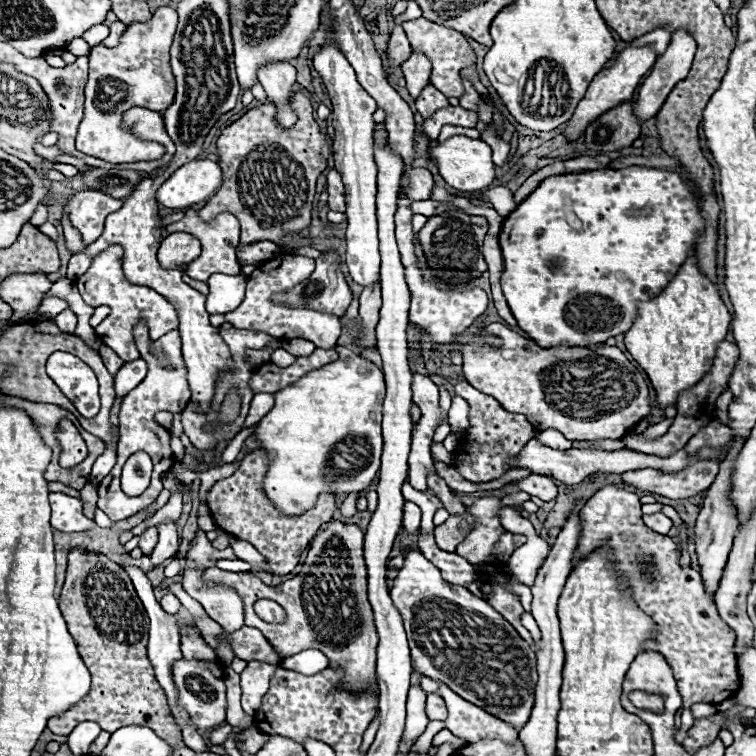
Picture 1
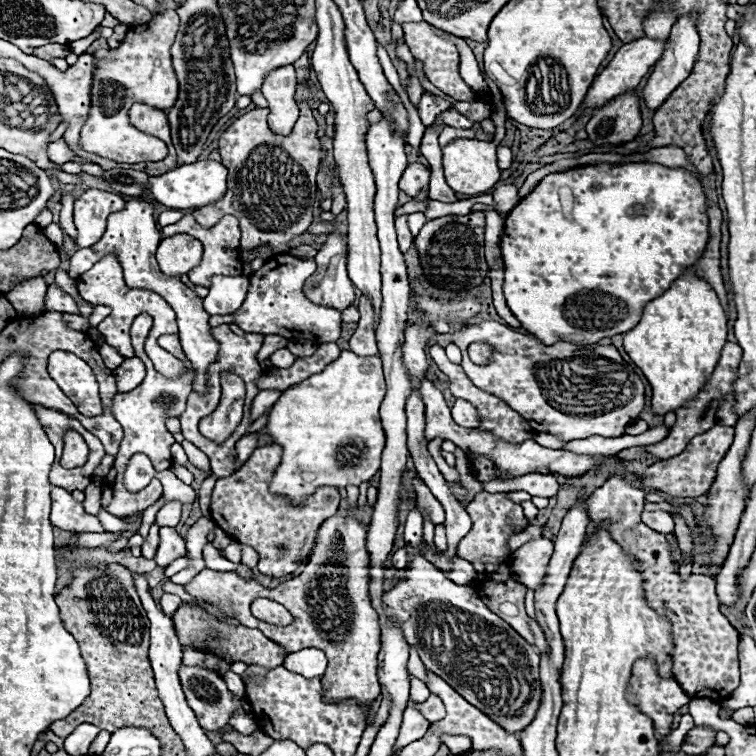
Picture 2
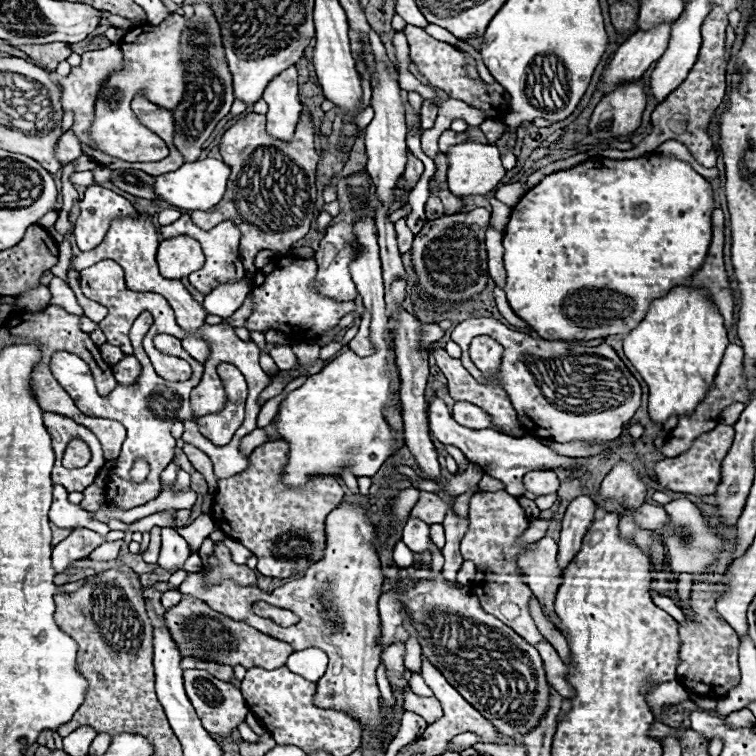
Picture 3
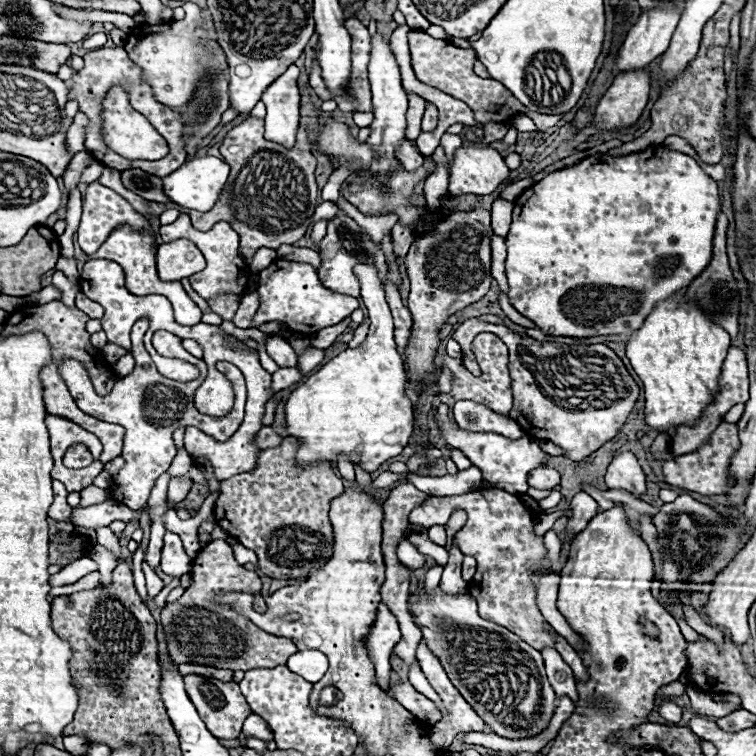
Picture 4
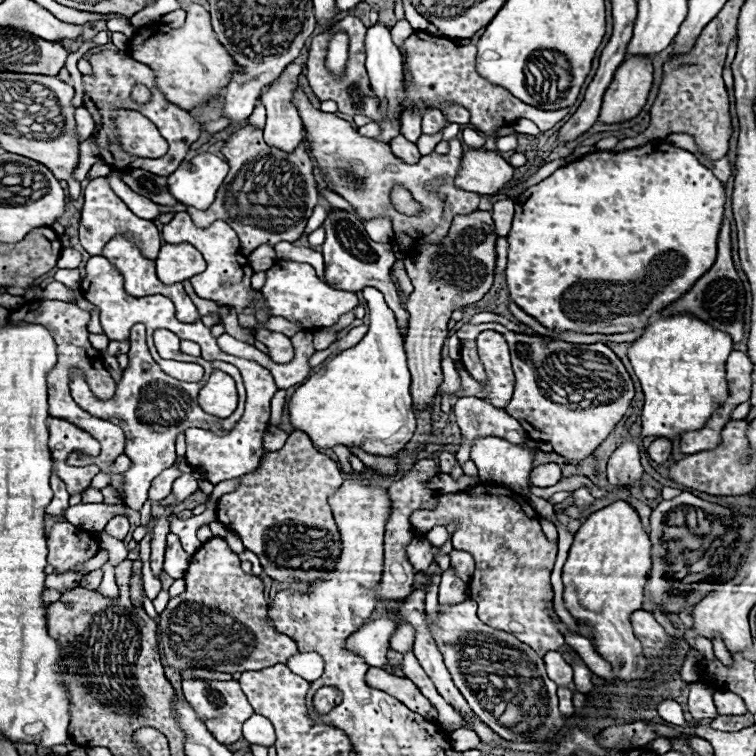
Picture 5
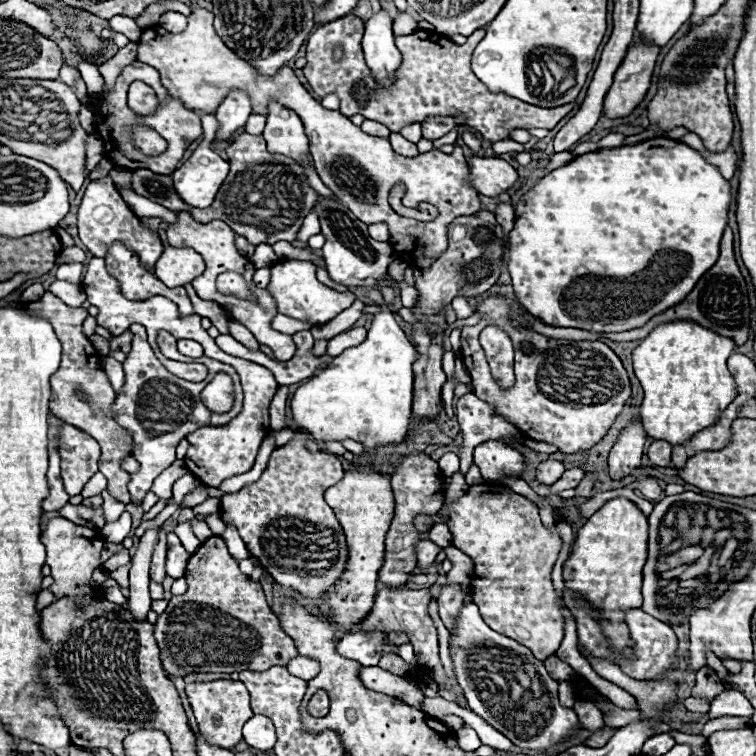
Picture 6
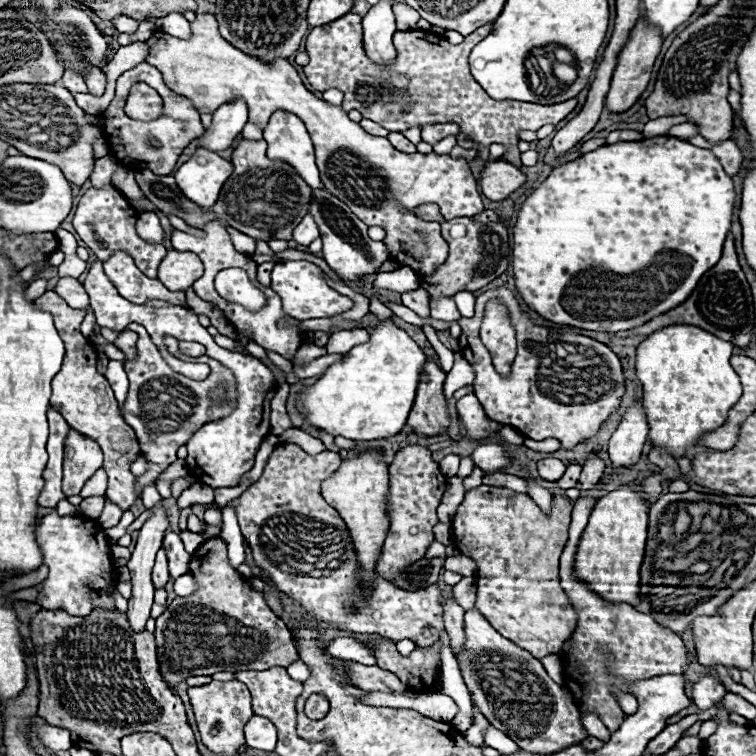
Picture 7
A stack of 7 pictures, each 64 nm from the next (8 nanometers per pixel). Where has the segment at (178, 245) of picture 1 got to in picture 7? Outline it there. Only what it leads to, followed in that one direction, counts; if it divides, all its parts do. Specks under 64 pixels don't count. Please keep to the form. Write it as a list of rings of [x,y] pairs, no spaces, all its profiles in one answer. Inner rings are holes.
[[[170,250],[158,268],[158,280],[170,292],[186,292],[202,276],[204,266],[196,254]]]

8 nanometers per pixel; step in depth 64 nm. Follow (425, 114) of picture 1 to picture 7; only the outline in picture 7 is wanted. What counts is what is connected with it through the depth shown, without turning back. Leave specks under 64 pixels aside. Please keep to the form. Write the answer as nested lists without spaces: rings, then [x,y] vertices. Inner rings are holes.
[[[434,124],[434,126],[424,126],[422,128],[422,140],[430,142],[432,146],[436,142],[440,142],[446,136],[456,136],[458,134],[458,126],[456,124]]]

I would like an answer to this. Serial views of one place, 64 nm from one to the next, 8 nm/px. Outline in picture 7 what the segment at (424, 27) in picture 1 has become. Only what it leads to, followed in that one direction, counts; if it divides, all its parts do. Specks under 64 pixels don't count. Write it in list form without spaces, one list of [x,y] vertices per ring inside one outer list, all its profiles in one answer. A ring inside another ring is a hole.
[[[348,12],[326,26],[312,28],[306,38],[306,52],[310,56],[310,64],[304,68],[304,74],[318,92],[324,92],[328,88],[342,90],[342,108],[346,112],[354,108],[362,112],[364,118],[378,122],[390,132],[404,132],[410,126],[422,128],[430,122],[458,122],[462,134],[476,146],[482,148],[490,144],[502,144],[506,146],[504,158],[514,166],[522,166],[518,134],[524,130],[538,130],[544,124],[558,124],[578,104],[576,98],[552,106],[492,100],[468,70],[470,50],[482,38],[486,38],[486,34],[490,34],[492,22],[474,30],[460,44],[450,44],[446,38],[424,30],[396,32],[396,58],[388,66],[378,66],[366,56],[360,22],[362,16]]]

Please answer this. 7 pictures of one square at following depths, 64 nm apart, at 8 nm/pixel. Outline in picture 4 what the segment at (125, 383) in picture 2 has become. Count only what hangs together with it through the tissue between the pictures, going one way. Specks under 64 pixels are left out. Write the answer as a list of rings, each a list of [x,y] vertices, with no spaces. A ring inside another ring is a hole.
[[[126,354],[126,356],[122,356],[122,358],[116,362],[114,374],[116,374],[118,378],[124,378],[130,370],[134,370],[134,358],[132,358],[130,354]]]

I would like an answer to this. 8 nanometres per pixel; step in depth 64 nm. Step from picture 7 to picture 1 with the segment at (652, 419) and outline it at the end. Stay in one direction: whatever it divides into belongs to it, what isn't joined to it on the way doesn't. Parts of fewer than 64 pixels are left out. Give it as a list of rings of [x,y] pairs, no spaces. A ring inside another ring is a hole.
[[[690,254],[662,294],[638,304],[638,318],[624,334],[624,344],[648,374],[656,390],[658,408],[664,410],[676,404],[682,390],[690,390],[710,372],[718,342],[726,338],[728,324],[730,314],[714,284],[698,270],[694,254]]]

